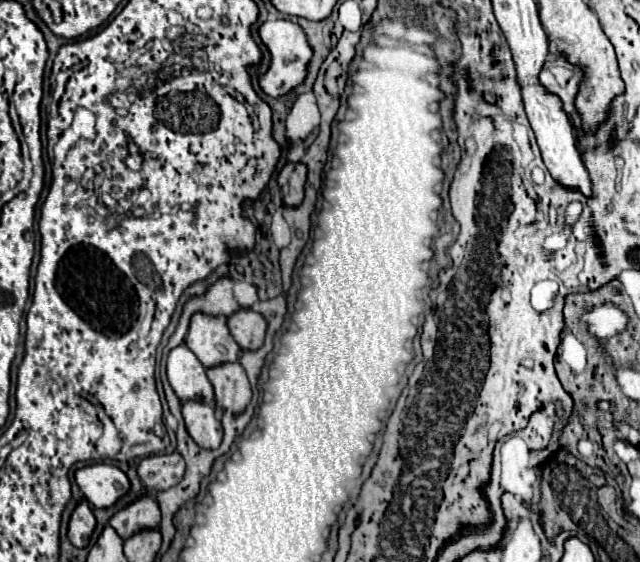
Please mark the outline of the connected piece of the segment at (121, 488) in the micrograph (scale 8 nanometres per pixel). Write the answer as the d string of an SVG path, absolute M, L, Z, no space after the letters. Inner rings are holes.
M91 464L75 472L75 482L89 504L109 508L129 490L127 476L111 464Z

